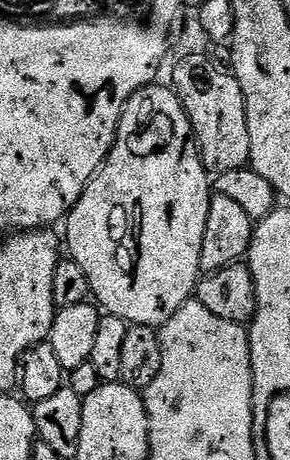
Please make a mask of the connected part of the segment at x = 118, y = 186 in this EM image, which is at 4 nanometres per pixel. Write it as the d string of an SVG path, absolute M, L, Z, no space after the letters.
M162 85L143 86L128 100L122 118L118 122L118 131L114 137L110 155L106 158L106 163L98 169L96 176L90 179L90 183L84 188L80 200L70 209L69 214L64 219L64 227L66 226L65 249L67 246L70 249L67 250L69 257L73 258L76 264L80 264L80 268L84 268L84 276L88 276L93 301L106 314L120 316L130 326L161 328L182 305L191 301L202 268L200 248L204 244L204 228L208 224L208 208L212 197L212 178L206 166L202 163L202 153L198 151L198 144L194 141L194 129L190 127L190 121L184 112L182 102L169 85Z

